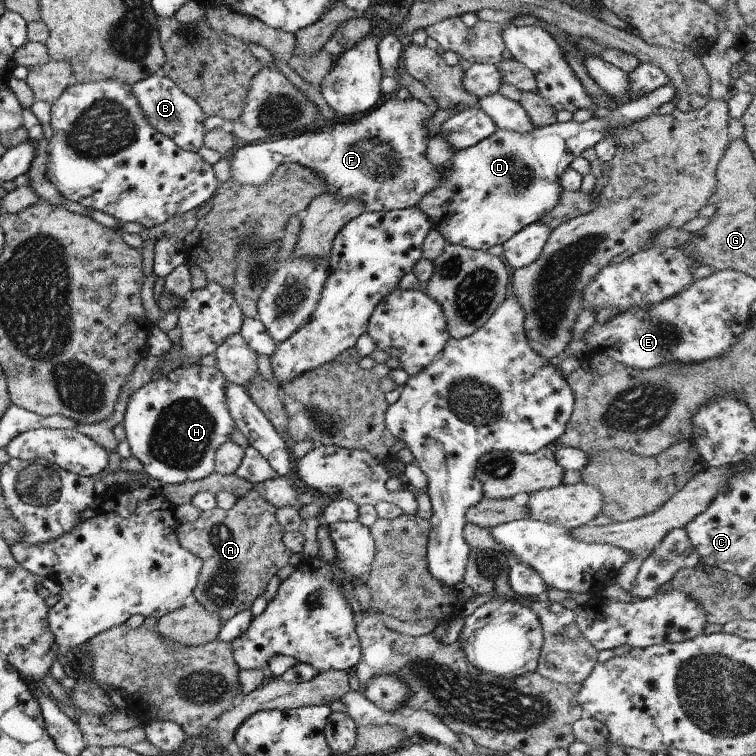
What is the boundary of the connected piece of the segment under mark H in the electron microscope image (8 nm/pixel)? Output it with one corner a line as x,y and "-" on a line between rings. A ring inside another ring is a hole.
198,364
175,368
165,377
150,381
133,392
125,408
122,425
131,455
143,465
142,470
149,479
159,484
181,484
185,480
205,478
214,471
217,448
230,438
233,428
236,428
226,408
225,384
224,377
215,366

